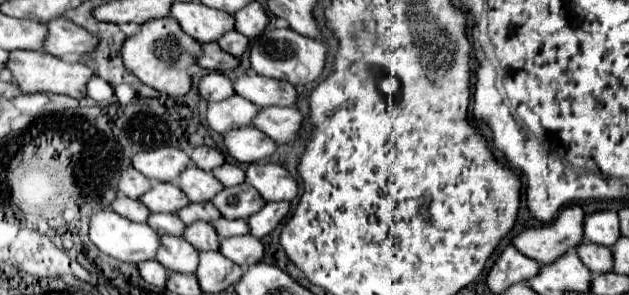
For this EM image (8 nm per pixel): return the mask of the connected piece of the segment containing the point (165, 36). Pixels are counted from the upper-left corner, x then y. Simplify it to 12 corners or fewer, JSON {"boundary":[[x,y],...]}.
{"boundary":[[175,18],[145,22],[123,66],[169,96],[191,88],[199,42]]}

